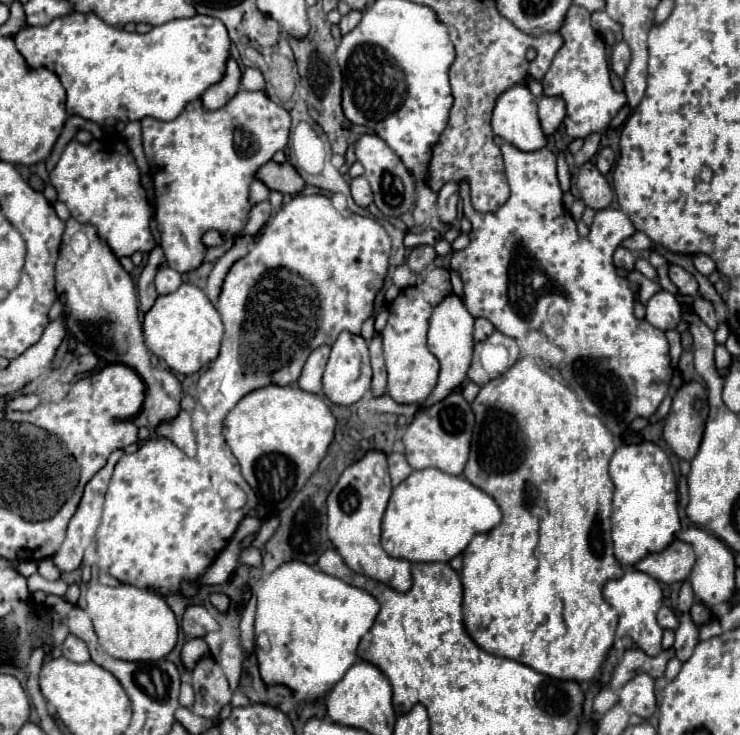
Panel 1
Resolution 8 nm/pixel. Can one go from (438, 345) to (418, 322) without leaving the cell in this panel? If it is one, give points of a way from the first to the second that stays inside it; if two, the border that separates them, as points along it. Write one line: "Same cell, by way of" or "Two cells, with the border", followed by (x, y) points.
Two cells, with the border (421, 404), (437, 386), (440, 371), (439, 360), (428, 348), (427, 335), (432, 307)

